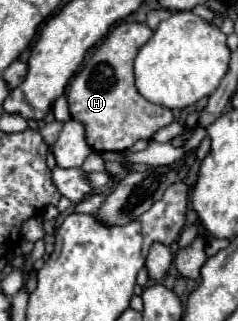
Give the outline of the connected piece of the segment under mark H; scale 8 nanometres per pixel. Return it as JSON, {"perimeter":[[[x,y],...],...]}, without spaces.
{"perimeter":[[[145,23],[117,25],[69,85],[67,97],[71,117],[85,125],[87,141],[95,151],[131,149],[135,141],[149,139],[157,129],[169,125],[175,119],[167,107],[149,103],[135,89],[133,59],[137,49],[145,45],[151,35],[153,31]]]}

